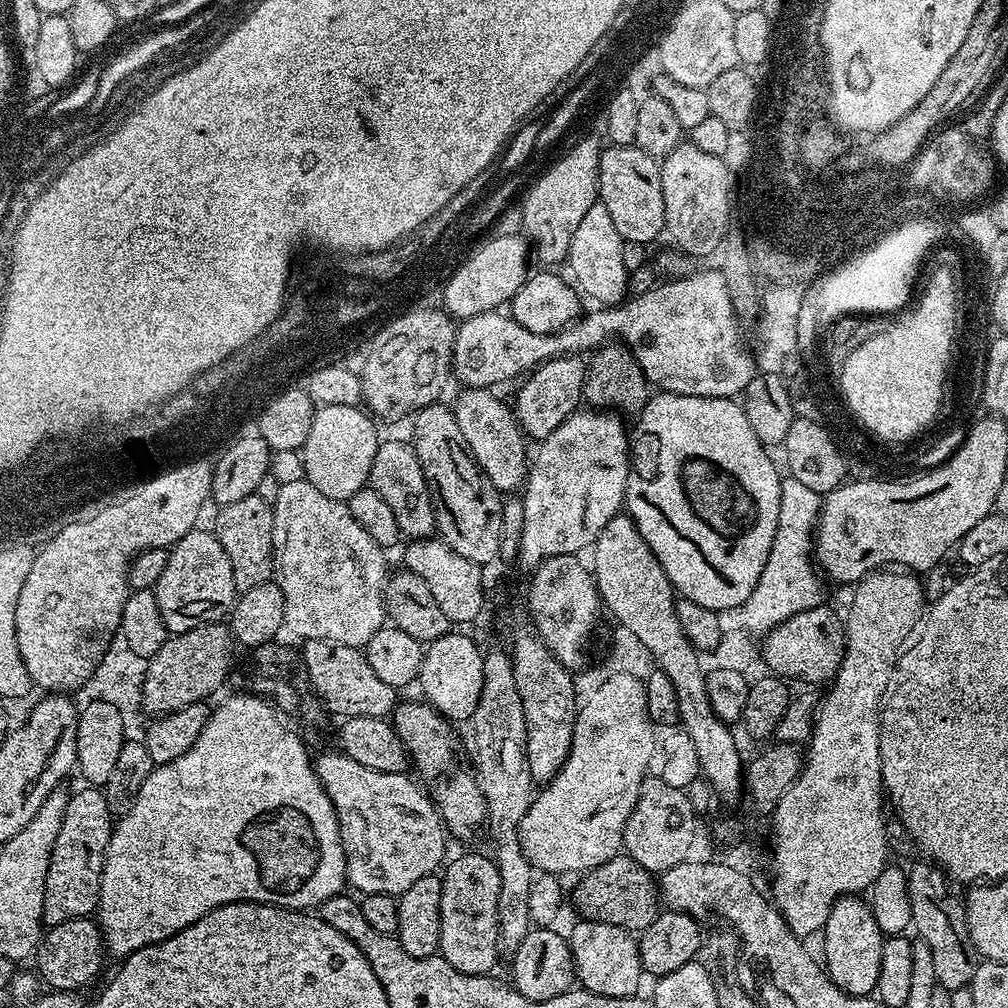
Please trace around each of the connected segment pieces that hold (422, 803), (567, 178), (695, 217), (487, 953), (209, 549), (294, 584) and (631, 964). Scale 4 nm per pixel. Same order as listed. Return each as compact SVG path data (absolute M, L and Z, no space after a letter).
M336 750L326 753L325 756L317 755L314 767L324 787L324 793L328 795L336 811L340 844L346 854L348 884L356 887L357 893L364 896L390 894L398 898L403 892L410 890L410 886L414 886L418 878L433 875L445 863L446 830L443 819L436 811L436 805L432 803L427 791L411 775L408 777L404 772L370 770L366 766L358 766L358 762Z
M585 141L576 148L572 157L563 160L548 176L541 179L528 199L527 221L535 237L534 256L544 266L560 266L568 259L570 238L578 230L578 222L586 210L598 202L600 195L600 165L596 159L596 141Z
M681 142L668 156L659 161L660 177L662 178L662 202L664 203L664 226L667 235L672 235L672 240L684 252L689 252L692 258L708 252L724 230L727 219L727 191L728 174L720 156L706 154L698 146L690 142Z
M468 852L450 864L442 872L442 934L439 955L450 962L454 970L462 970L462 974L487 976L493 971L491 968L495 966L496 959L502 956L498 922L498 865L491 855L483 856L480 852Z
M193 530L188 532L177 544L173 544L166 562L166 570L162 570L162 578L158 578L154 589L158 598L158 610L162 610L162 618L166 622L169 633L188 632L199 624L220 622L231 613L238 593L234 586L234 574L230 570L230 558L226 558L226 550L222 550L222 542L218 542L215 531Z
M307 478L298 482L281 484L278 498L272 505L272 513L274 514L274 554L276 555L274 576L284 595L284 628L287 631L292 631L294 635L300 636L301 641L329 640L342 646L363 649L364 645L370 642L370 638L374 638L376 631L385 627L386 624L384 585L388 583L390 567L388 568L388 560L384 557L387 556L385 549L381 548L378 542L374 542L374 538L370 538L370 534L366 534L366 530L362 530L362 526L358 526L358 518L354 518L354 514L350 514L345 501L326 498L326 494L322 494L322 490L318 490L318 486L314 486Z
M583 918L577 921L572 933L567 933L566 939L572 951L579 987L610 998L637 995L641 991L640 976L645 975L644 968L640 964L640 946L637 937L622 926L610 926L606 922L594 922Z

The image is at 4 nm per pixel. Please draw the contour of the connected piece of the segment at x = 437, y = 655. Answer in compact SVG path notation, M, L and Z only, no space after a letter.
M450 630L424 648L418 685L424 691L423 699L436 711L447 716L449 721L464 722L474 714L474 706L478 706L478 694L482 694L483 673L484 652L481 645L475 644L463 631Z

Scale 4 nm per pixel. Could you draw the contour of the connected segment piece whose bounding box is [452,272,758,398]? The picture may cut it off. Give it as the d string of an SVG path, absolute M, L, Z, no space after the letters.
M690 272L672 279L676 280L670 281L669 284L657 283L647 292L633 295L615 306L600 306L595 309L597 312L585 311L561 332L534 334L517 320L513 320L511 315L500 310L474 314L468 320L461 319L456 329L456 341L452 351L455 379L460 379L461 385L469 388L492 388L497 386L496 384L504 384L507 380L514 379L515 376L523 377L539 364L553 360L556 356L588 354L603 348L609 342L619 342L632 350L649 385L661 384L664 392L683 396L739 397L752 377L757 375L758 364L752 361L752 356L748 353L751 352L749 345L743 344L741 340L736 341L736 324L733 323L732 311L728 308L723 281L720 281L720 276L695 277Z

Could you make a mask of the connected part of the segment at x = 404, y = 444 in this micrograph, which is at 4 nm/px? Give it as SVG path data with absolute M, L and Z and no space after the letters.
M385 439L374 454L374 466L370 466L368 484L386 502L390 502L390 510L394 510L394 518L398 521L401 533L412 540L431 537L437 531L436 506L432 499L432 489L420 465L420 459L411 443L404 440Z

